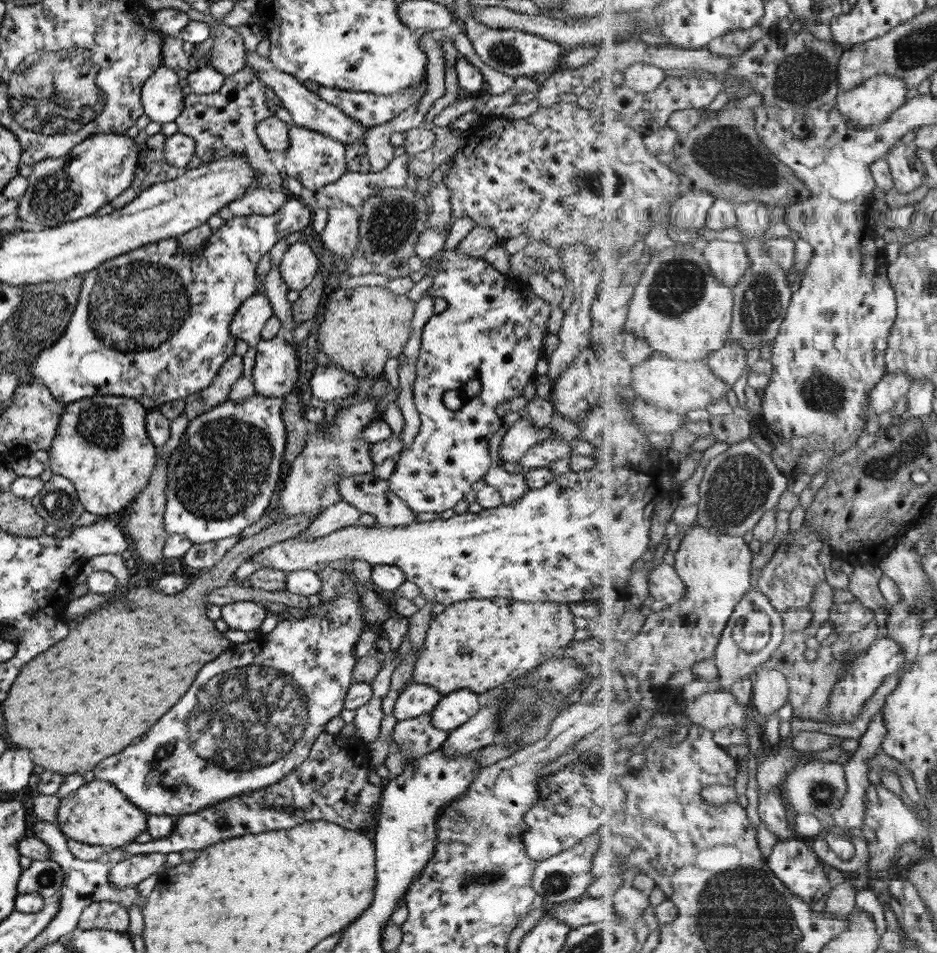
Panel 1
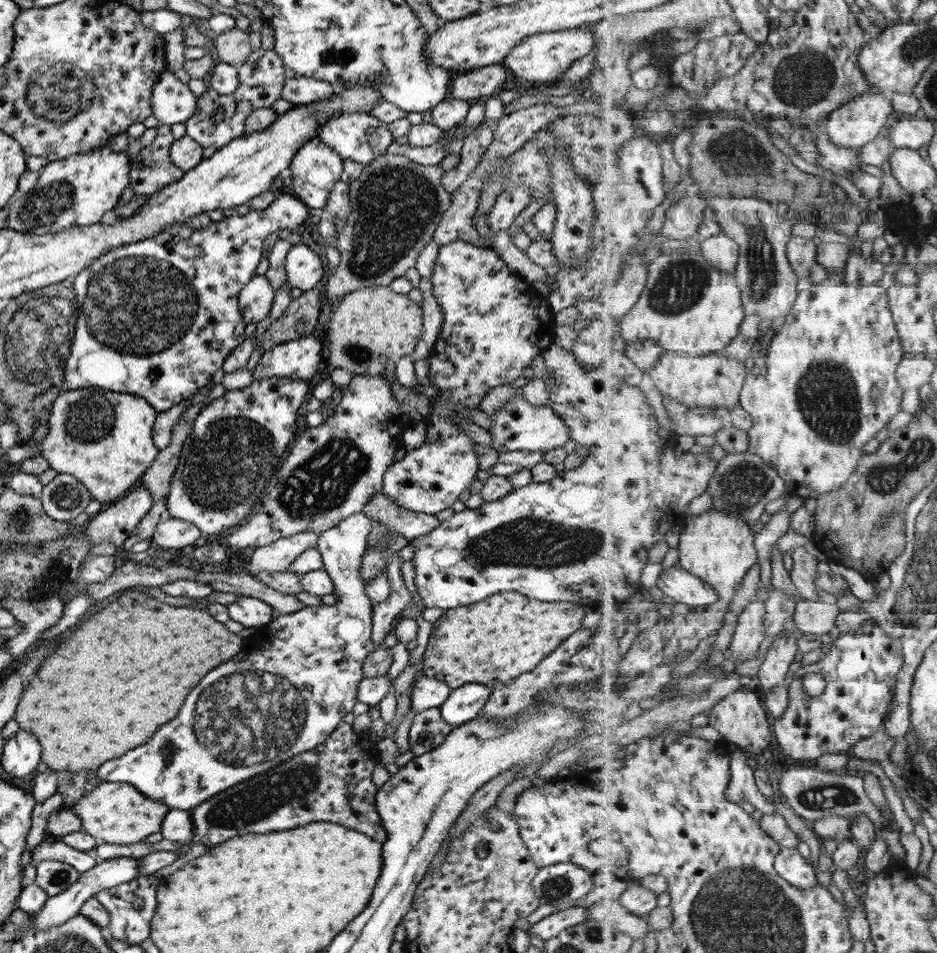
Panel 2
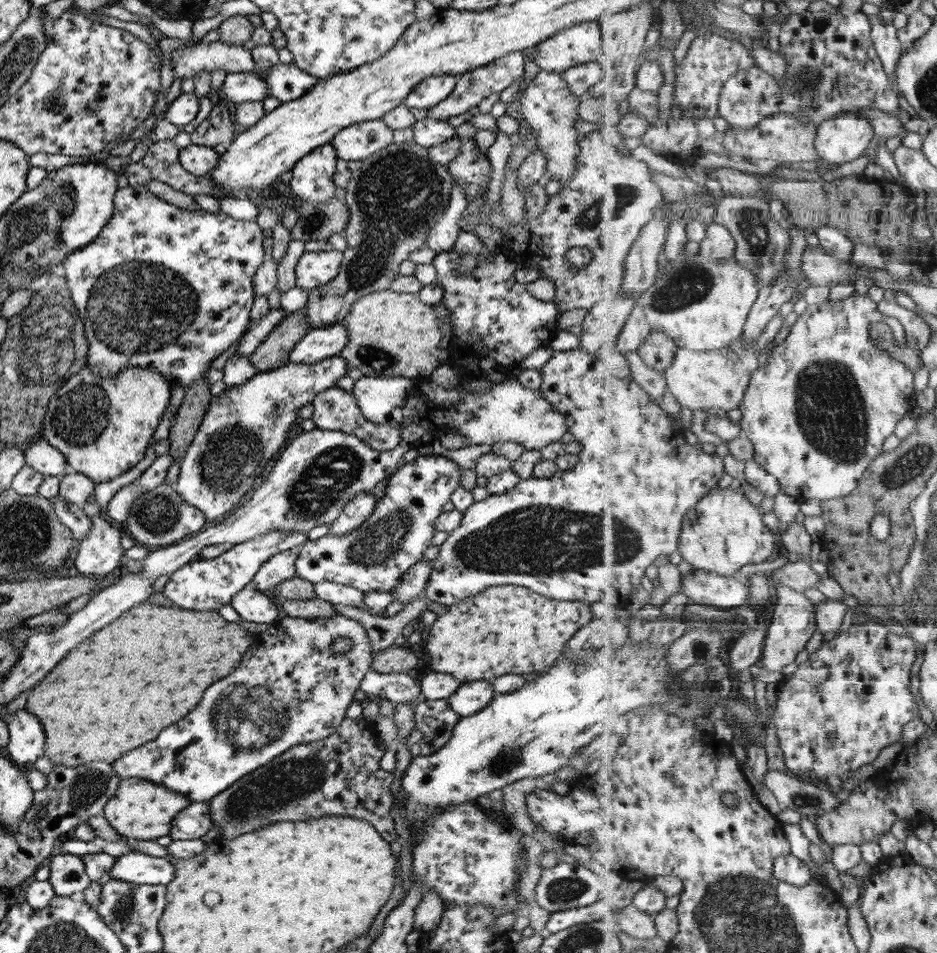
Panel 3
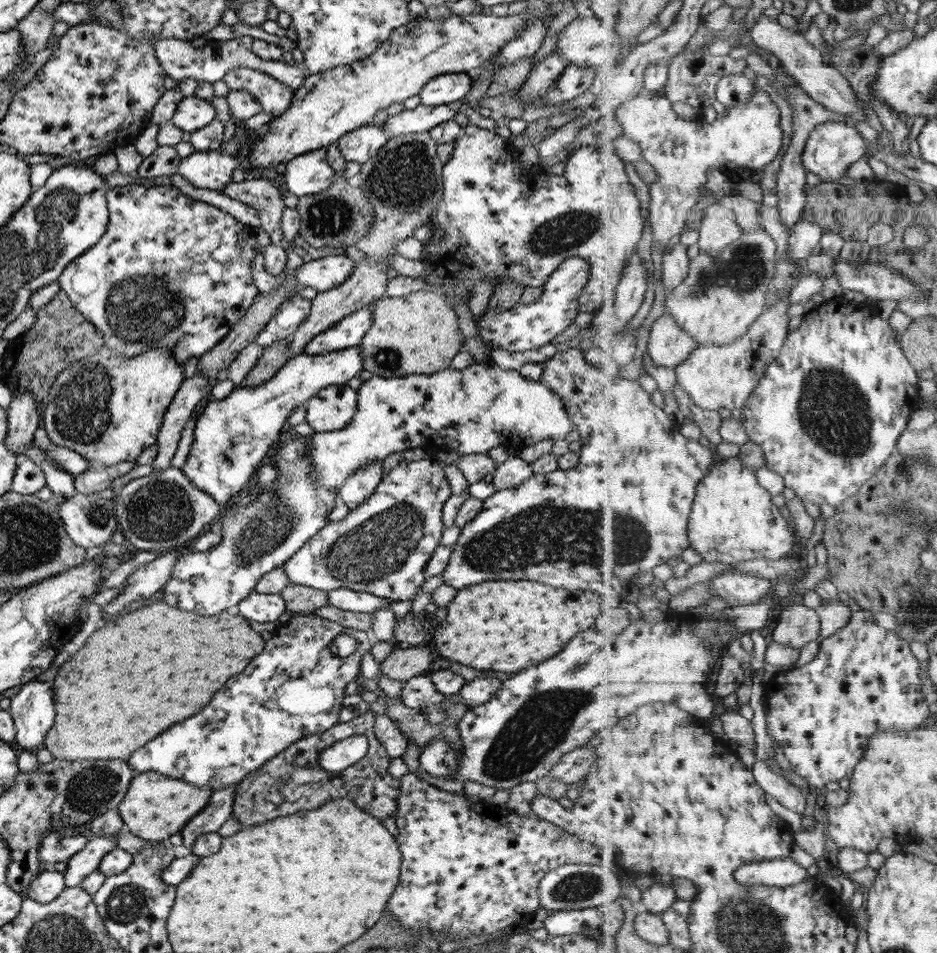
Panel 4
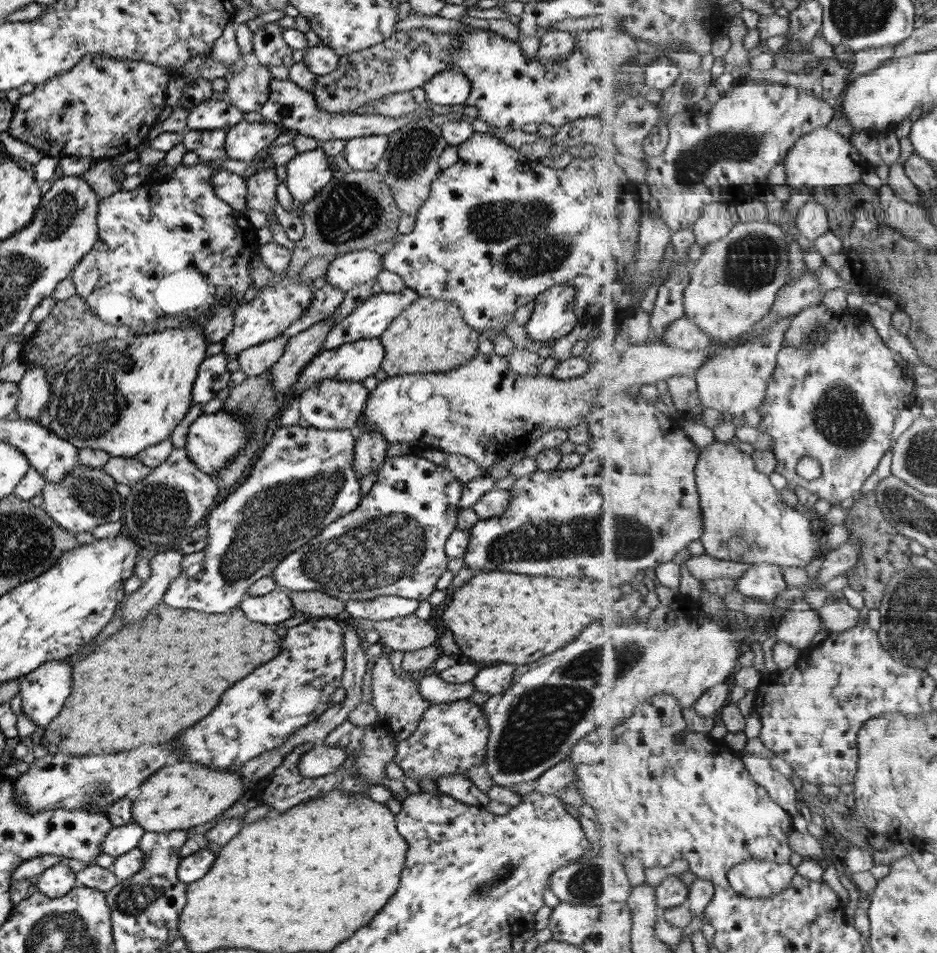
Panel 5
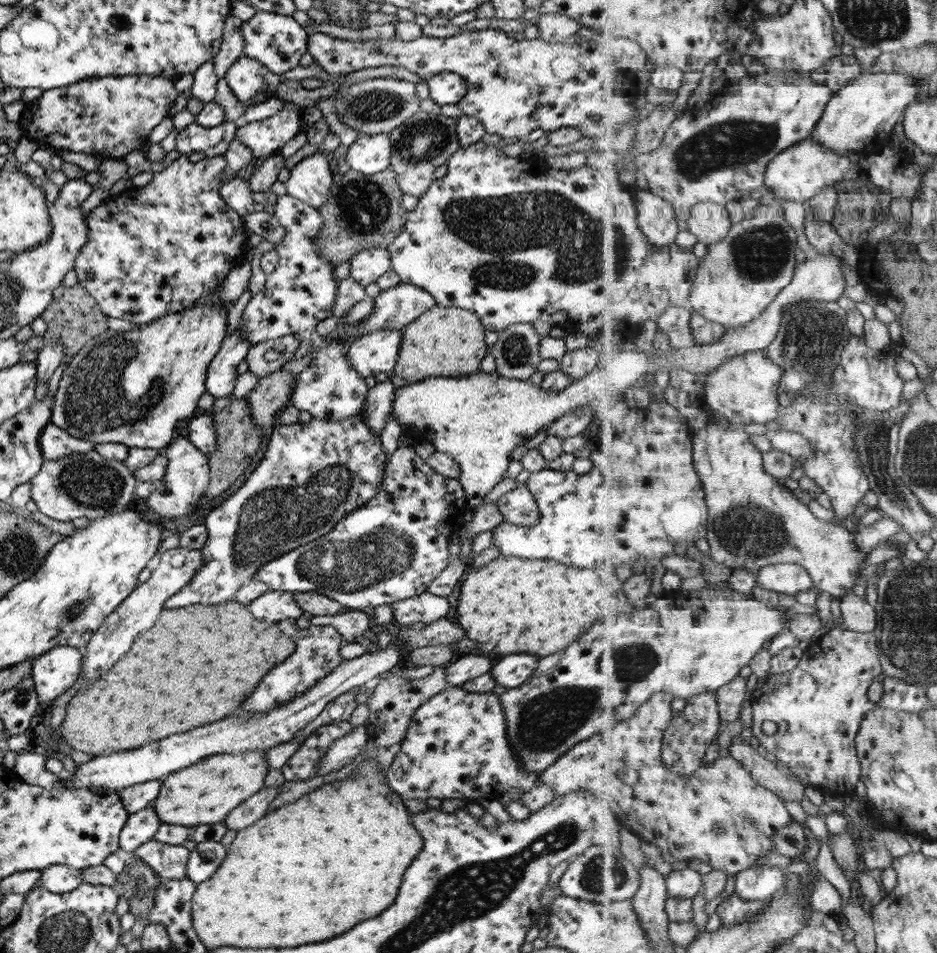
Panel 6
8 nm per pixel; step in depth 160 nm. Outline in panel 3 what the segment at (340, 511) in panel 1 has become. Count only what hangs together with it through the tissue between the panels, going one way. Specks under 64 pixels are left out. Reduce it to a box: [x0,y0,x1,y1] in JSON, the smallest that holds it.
[249,550,295,593]

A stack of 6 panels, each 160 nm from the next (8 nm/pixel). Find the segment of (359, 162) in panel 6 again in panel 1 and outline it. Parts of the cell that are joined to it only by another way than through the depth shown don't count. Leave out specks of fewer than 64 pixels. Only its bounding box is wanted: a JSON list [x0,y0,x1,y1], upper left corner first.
[245,52,371,146]

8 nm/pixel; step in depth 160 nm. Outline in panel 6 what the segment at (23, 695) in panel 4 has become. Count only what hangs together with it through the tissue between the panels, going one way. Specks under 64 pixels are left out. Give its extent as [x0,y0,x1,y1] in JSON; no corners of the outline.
[30,646,82,711]

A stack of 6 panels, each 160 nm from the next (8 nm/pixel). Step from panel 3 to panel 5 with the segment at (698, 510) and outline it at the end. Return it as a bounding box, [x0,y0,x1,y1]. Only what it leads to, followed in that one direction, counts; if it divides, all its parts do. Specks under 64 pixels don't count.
[696,441,827,568]

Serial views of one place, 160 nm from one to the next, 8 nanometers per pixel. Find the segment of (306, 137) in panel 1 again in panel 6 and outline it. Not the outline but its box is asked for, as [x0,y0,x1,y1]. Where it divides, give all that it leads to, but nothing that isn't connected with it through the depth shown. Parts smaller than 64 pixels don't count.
[283,152,336,210]

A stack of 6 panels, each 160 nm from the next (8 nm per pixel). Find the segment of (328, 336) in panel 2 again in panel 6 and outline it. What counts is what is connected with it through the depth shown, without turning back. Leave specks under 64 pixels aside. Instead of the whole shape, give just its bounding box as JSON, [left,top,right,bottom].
[392,305,487,383]

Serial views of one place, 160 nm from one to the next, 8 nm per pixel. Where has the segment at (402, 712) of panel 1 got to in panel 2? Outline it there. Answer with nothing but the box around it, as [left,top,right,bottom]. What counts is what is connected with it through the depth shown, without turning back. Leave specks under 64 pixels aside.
[408,676,451,713]

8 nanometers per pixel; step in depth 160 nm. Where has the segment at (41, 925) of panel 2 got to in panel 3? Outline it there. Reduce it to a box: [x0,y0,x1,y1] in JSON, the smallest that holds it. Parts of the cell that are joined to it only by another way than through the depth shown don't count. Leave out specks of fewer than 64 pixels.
[99,851,173,885]

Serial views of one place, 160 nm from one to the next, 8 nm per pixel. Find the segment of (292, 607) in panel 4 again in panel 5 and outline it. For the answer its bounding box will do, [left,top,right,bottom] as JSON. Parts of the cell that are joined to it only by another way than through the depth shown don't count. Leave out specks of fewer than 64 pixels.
[286,590,344,618]

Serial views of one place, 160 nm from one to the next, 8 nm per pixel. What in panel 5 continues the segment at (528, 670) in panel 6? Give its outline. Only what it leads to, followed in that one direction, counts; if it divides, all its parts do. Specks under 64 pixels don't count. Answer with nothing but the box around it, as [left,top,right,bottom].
[471,662,515,695]

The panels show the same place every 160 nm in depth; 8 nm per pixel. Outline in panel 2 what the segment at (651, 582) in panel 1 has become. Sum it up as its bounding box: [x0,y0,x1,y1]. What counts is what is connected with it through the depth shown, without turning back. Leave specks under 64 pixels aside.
[658,568,719,609]

